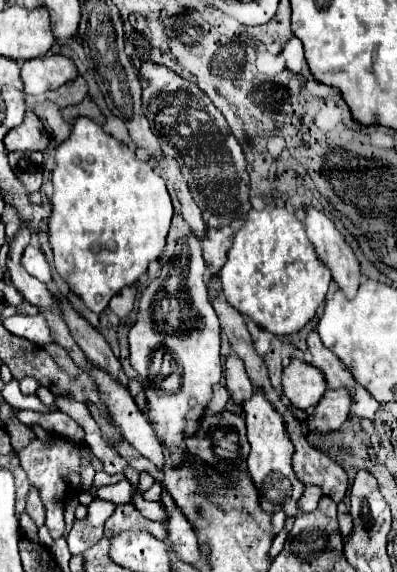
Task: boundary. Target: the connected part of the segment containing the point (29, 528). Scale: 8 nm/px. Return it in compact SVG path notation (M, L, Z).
M22 514L20 516L20 530L22 530L22 536L32 540L32 542L38 542L38 528L36 524L30 520L28 514Z

